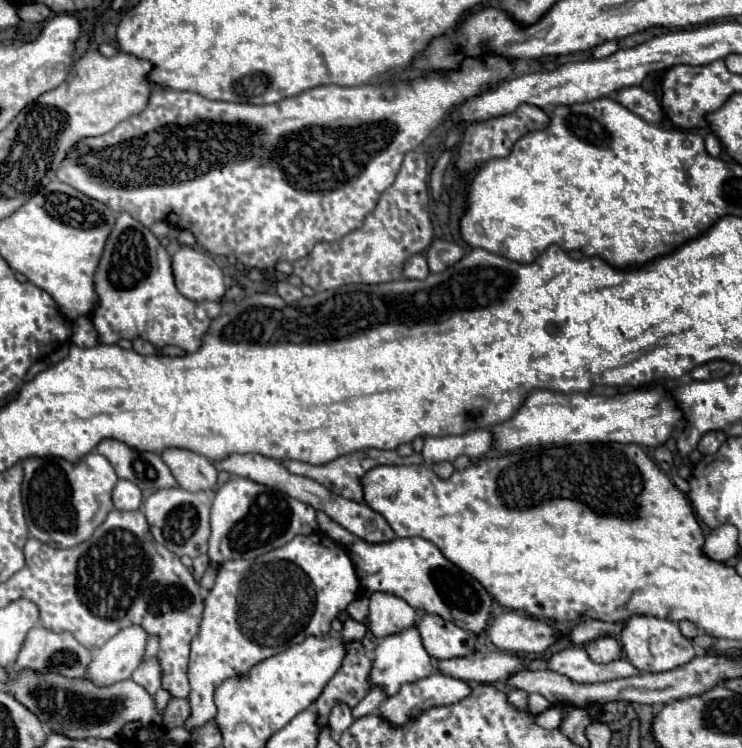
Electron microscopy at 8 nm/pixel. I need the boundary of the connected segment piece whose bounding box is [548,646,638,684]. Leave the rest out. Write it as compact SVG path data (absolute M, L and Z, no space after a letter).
M568 646L548 660L550 670L568 676L574 682L592 684L592 682L608 682L616 678L636 676L638 668L634 668L628 660L612 660L608 664L594 664L588 652L582 646Z

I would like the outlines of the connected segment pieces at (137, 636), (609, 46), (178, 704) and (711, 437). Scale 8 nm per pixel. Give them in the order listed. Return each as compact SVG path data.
M130 626L120 630L110 638L102 648L94 652L94 658L88 666L88 678L94 684L108 686L132 676L134 668L144 658L148 634L142 626Z
M604 42L604 44L594 48L592 54L594 54L594 58L606 58L606 56L614 54L618 48L620 48L618 42Z
M170 698L164 710L164 728L170 730L174 726L184 726L190 716L190 702L184 698Z
M708 432L706 436L702 436L702 440L698 444L698 450L702 454L714 454L724 440L726 440L726 436L722 432Z

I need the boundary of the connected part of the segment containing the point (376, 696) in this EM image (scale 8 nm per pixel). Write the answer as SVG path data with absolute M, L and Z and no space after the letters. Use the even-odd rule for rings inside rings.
M372 686L370 692L366 694L366 698L356 706L352 708L352 716L354 718L362 718L362 716L368 716L368 714L374 714L374 710L388 698L388 694L380 688L380 686Z

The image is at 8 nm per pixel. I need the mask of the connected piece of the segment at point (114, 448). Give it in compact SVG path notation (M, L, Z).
M106 438L96 446L96 452L106 456L114 466L118 478L134 482L140 490L154 492L160 488L174 488L176 480L170 468L154 452L138 452L124 442Z

